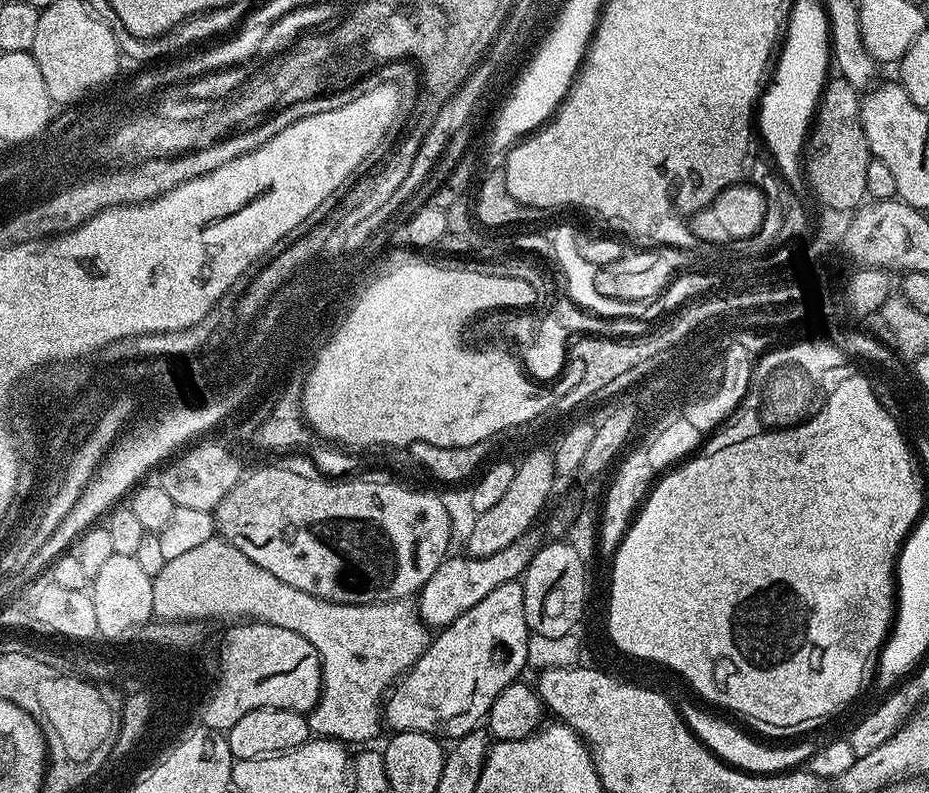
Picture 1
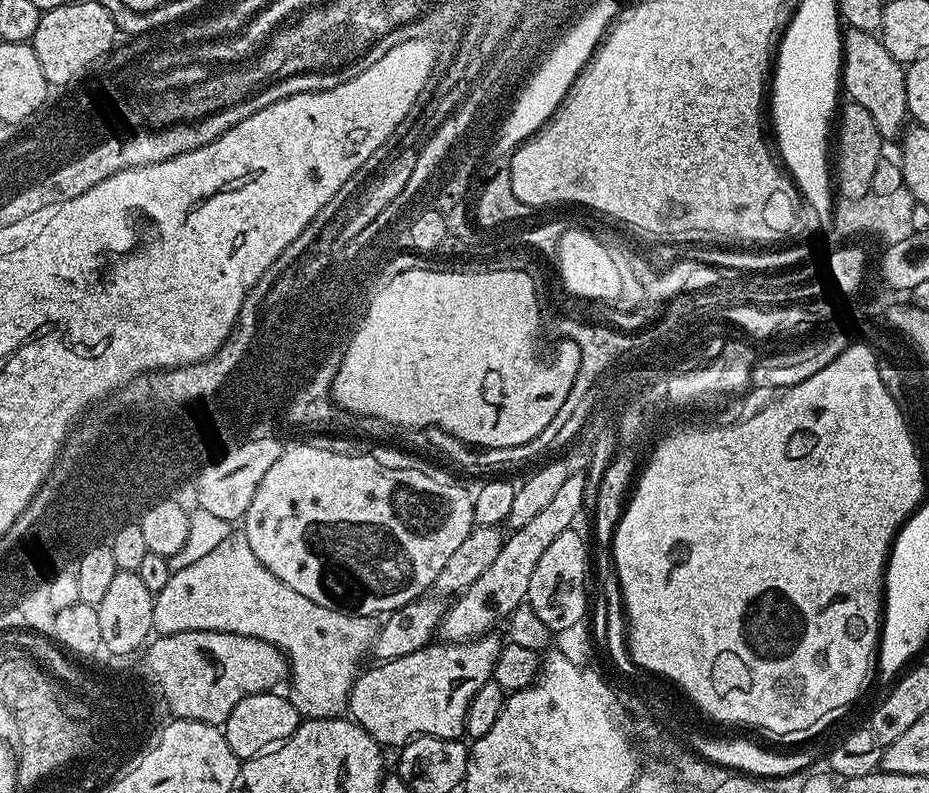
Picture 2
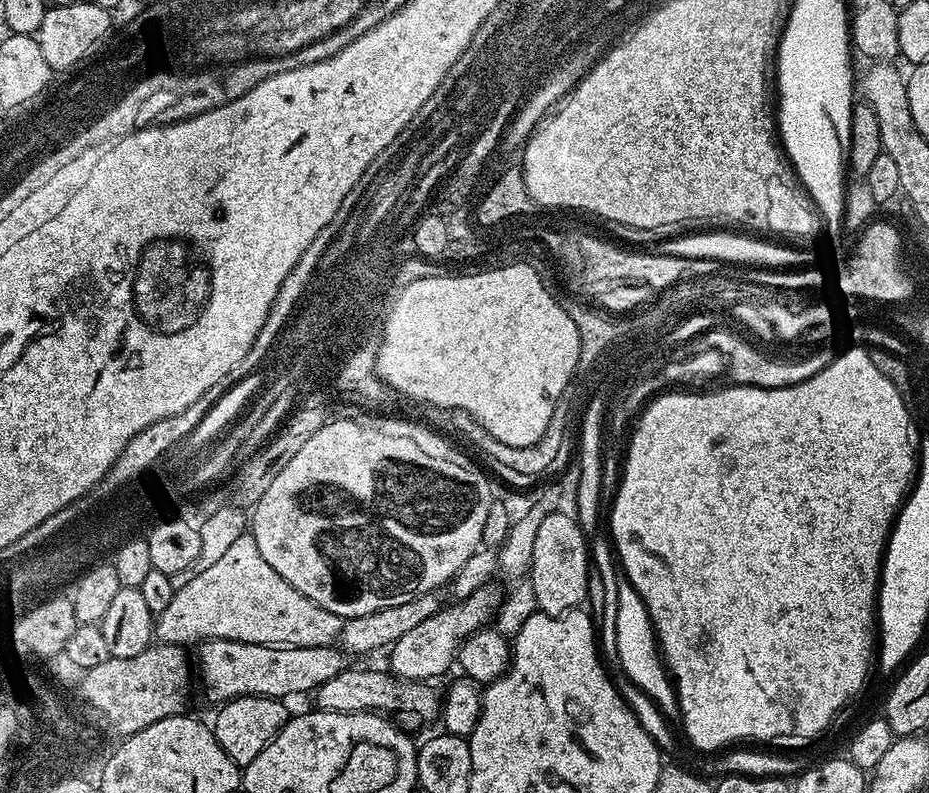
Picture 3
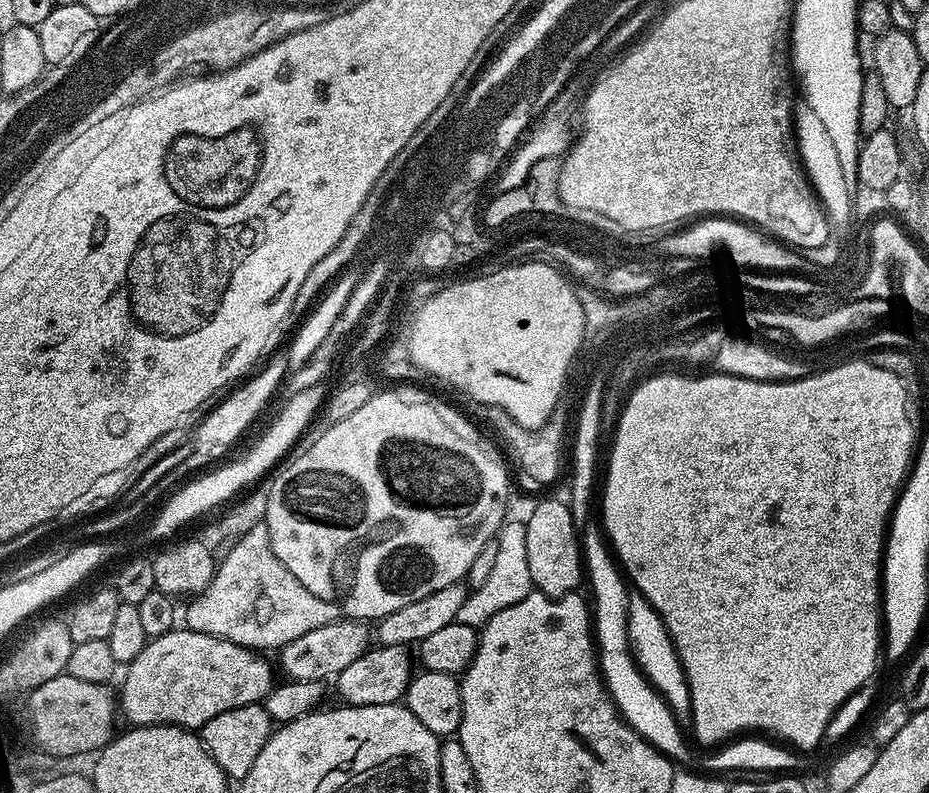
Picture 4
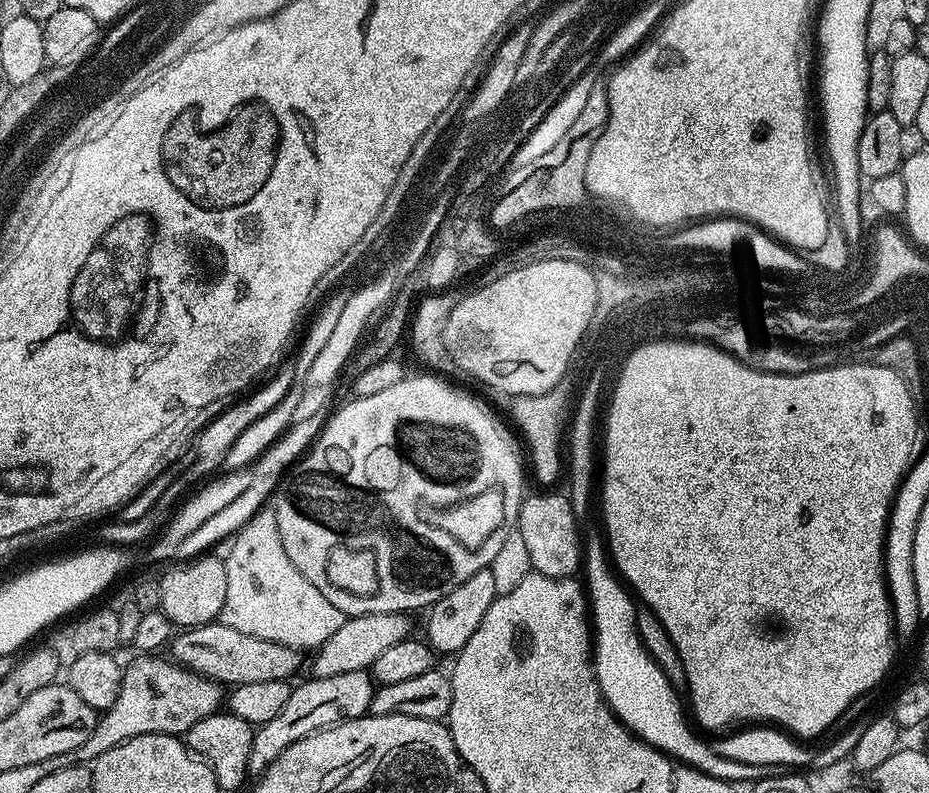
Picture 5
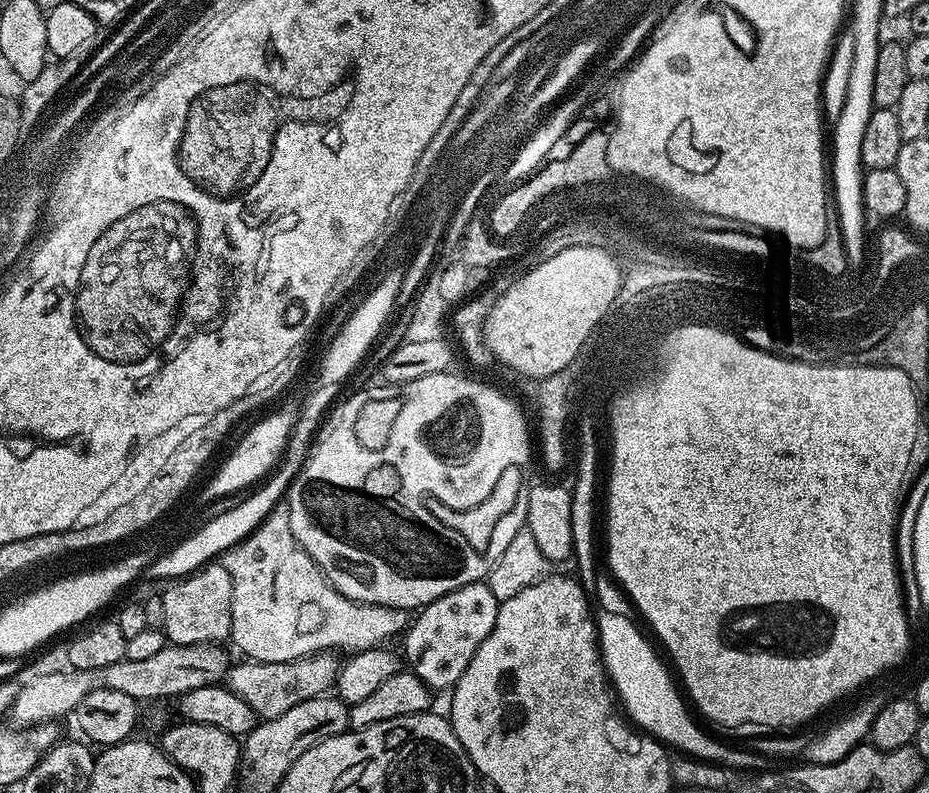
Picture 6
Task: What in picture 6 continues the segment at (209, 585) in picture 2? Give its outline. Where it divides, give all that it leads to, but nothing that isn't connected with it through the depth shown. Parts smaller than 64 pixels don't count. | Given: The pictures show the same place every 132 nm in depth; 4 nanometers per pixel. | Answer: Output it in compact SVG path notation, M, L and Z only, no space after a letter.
M281 502L277 504L275 510L264 519L259 526L247 536L246 539L235 544L235 546L225 552L222 557L224 569L230 574L230 582L232 583L232 635L230 637L231 643L236 643L242 651L244 656L249 661L256 661L258 663L274 663L274 662L290 662L291 660L302 659L306 656L313 656L316 653L327 653L329 650L337 650L341 648L344 654L355 654L364 652L367 648L379 648L387 645L388 639L391 636L399 637L401 633L407 629L410 620L401 609L387 608L386 606L374 606L373 604L359 604L353 600L347 600L342 594L338 594L334 590L332 583L324 577L320 567L312 561L310 554L306 554L306 550L302 550L302 546L298 546L298 542L294 538L294 534L290 530L290 514L288 513L287 503Z

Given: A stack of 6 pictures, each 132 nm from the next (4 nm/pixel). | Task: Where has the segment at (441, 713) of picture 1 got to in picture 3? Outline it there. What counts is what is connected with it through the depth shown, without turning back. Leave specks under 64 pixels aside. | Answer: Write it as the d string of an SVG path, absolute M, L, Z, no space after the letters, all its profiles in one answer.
M356 666L342 670L342 674L334 674L330 682L322 682L316 687L315 707L321 712L378 712L387 714L397 725L405 729L420 728L439 717L442 707L442 696L432 689L428 682L398 682L391 671L375 672L368 668L363 672Z

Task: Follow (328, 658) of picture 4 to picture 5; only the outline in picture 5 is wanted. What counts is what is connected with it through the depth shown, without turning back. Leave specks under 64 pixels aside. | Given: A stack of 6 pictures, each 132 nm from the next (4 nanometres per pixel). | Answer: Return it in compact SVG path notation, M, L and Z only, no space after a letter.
M223 622L203 624L201 628L181 631L171 641L171 659L175 663L215 680L221 686L235 686L246 682L274 682L293 679L292 675L300 668L301 649L266 642L250 634L242 634Z

